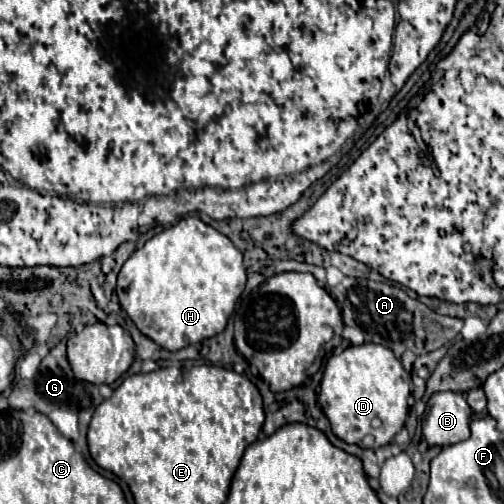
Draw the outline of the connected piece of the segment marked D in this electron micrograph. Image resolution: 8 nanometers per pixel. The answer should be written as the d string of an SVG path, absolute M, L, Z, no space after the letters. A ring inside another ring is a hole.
M375 343L351 345L341 355L333 355L323 373L319 405L327 415L333 433L364 449L389 445L405 425L411 395L411 375L391 349Z

